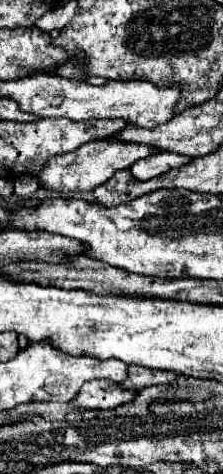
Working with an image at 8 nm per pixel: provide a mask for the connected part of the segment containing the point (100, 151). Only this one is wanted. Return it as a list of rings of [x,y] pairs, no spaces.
[[[92,140],[68,154],[60,154],[60,156],[52,158],[52,162],[48,166],[44,166],[44,170],[40,174],[40,184],[44,184],[50,190],[88,192],[88,190],[94,190],[96,186],[100,186],[100,182],[106,182],[108,178],[112,178],[112,174],[116,170],[124,170],[124,168],[132,166],[132,162],[136,162],[140,158],[148,158],[158,152],[162,152],[162,150],[156,150],[146,144],[132,144],[132,142],[118,142],[118,140],[110,140],[110,142]]]

